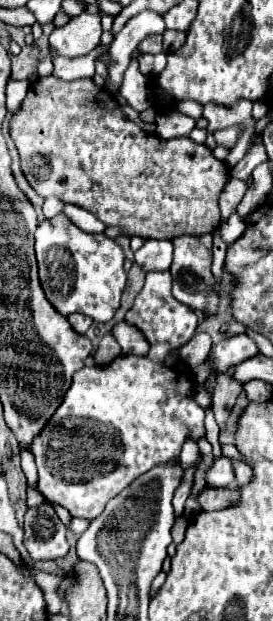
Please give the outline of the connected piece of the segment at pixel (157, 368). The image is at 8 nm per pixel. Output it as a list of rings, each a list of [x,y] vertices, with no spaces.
[[[169,271],[147,273],[145,287],[135,297],[133,307],[127,311],[125,323],[137,327],[145,335],[149,341],[147,355],[119,355],[107,365],[83,367],[77,371],[63,403],[45,425],[45,431],[41,431],[41,435],[33,441],[41,493],[45,499],[65,507],[79,519],[91,521],[93,517],[101,515],[107,501],[117,497],[139,475],[147,473],[155,465],[175,461],[187,439],[199,441],[205,435],[205,411],[195,403],[195,377],[181,357],[175,355],[175,351],[195,335],[197,315],[171,295]]]

